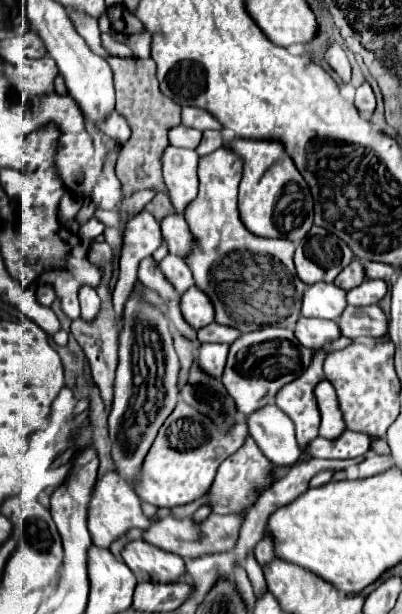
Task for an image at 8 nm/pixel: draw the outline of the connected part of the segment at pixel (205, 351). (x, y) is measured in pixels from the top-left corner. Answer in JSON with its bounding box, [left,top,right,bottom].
[198,344,228,378]

